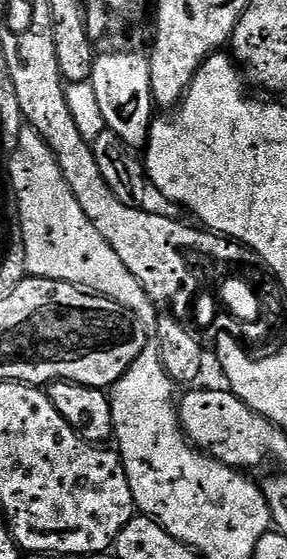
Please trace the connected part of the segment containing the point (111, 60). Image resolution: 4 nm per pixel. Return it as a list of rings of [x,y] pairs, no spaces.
[[[108,52],[97,55],[91,81],[94,94],[98,94],[98,106],[102,110],[104,127],[118,134],[126,146],[137,150],[148,147],[148,135],[154,119],[154,101],[150,90],[150,66],[148,57],[140,52]]]

